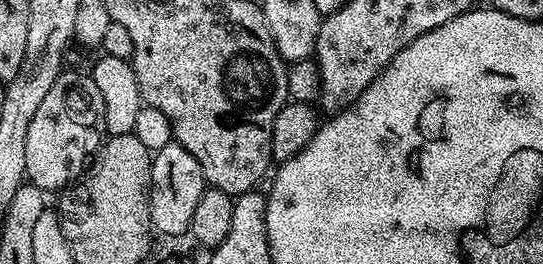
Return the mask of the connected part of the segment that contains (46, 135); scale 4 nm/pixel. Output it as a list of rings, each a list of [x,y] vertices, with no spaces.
[[[62,71],[55,86],[51,86],[51,91],[43,97],[39,110],[35,110],[35,118],[31,118],[31,126],[27,130],[25,175],[28,183],[34,184],[46,194],[68,188],[86,171],[91,157],[101,147],[104,127],[103,97],[100,96],[99,86],[95,86],[92,75],[85,73],[84,76],[81,72]]]

